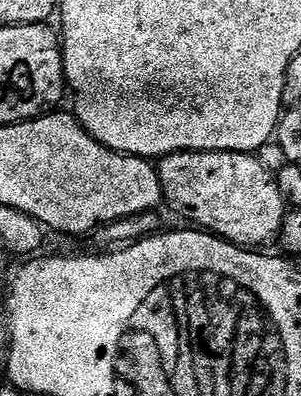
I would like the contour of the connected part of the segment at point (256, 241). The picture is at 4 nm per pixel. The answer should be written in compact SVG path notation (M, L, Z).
M174 152L162 157L157 167L166 207L184 216L191 223L188 225L248 250L258 249L263 246L259 244L278 237L285 219L285 201L278 179L261 166L258 155L250 152Z

